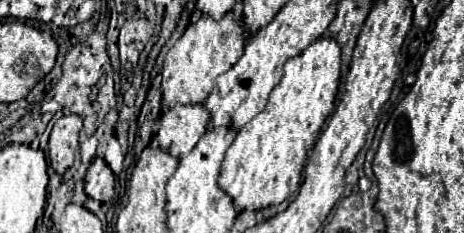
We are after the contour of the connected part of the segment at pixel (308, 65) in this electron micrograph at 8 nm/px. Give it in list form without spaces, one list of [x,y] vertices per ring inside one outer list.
[[[330,37],[316,39],[302,53],[286,61],[282,81],[272,89],[264,111],[258,113],[252,121],[248,121],[238,131],[222,163],[218,185],[234,199],[234,205],[238,211],[246,211],[246,209],[258,211],[268,205],[280,205],[298,189],[302,169],[306,165],[306,155],[308,155],[306,139],[318,139],[324,121],[334,111],[334,99],[340,85],[340,67],[342,67],[340,45],[336,43],[336,39],[330,39]]]

